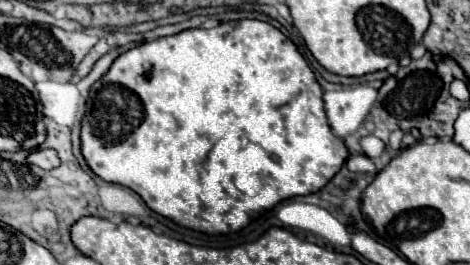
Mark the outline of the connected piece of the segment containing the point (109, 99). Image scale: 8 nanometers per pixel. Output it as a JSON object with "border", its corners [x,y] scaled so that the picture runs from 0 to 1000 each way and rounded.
{"border":[[[555,75],[474,83],[470,98],[445,106],[445,113],[406,106],[372,136],[351,136],[326,158],[304,158],[262,196],[236,242],[232,272],[215,302],[206,302],[189,347],[185,430],[172,475],[172,566],[177,566],[185,619],[211,672],[279,709],[309,755],[309,770],[326,800],[394,860],[411,860],[411,868],[440,875],[440,883],[483,883],[483,875],[513,868],[538,823],[555,815],[560,800],[589,777],[594,762],[615,755],[623,740],[649,740],[649,732],[666,732],[683,717],[726,642],[734,596],[743,589],[730,528],[717,521],[700,483],[700,460],[687,415],[687,340],[679,309],[670,302],[666,264],[653,249],[632,174],[606,128],[598,128],[585,98],[555,83]]]}

